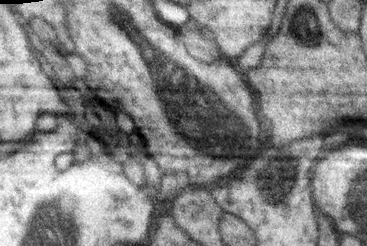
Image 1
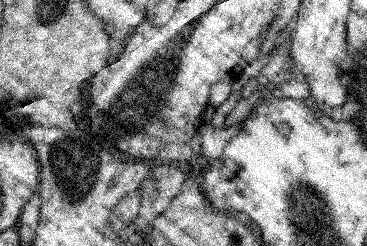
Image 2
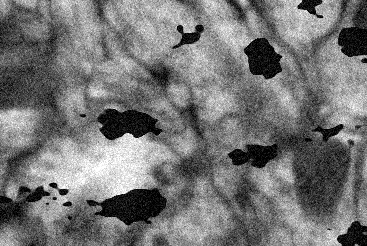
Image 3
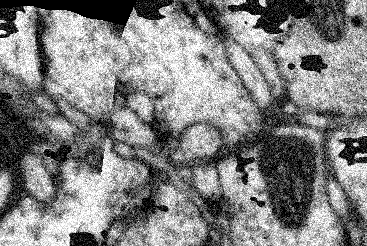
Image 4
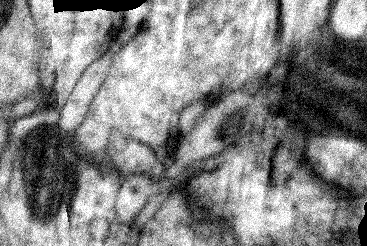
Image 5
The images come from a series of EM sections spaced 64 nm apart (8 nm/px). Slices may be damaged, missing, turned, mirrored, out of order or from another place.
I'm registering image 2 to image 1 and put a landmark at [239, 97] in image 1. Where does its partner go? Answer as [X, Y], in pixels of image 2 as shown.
[103, 82]

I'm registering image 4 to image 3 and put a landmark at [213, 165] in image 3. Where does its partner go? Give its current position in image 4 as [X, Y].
[181, 175]

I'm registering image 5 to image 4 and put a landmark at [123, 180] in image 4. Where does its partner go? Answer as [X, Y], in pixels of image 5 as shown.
[214, 192]

